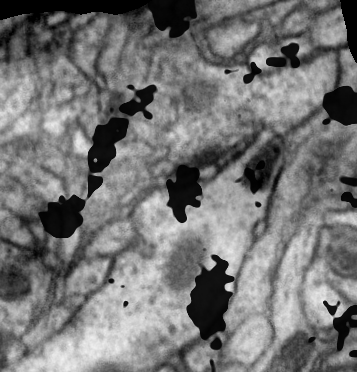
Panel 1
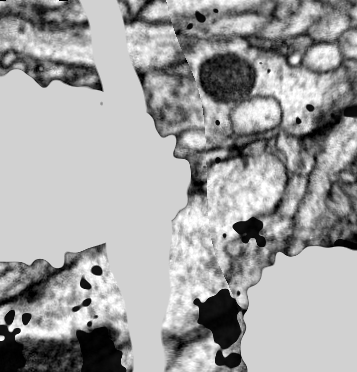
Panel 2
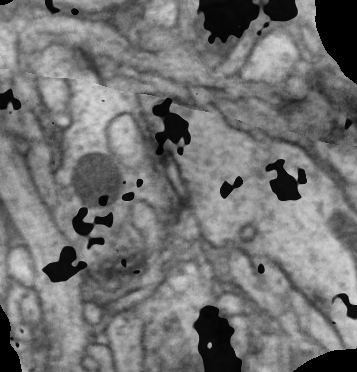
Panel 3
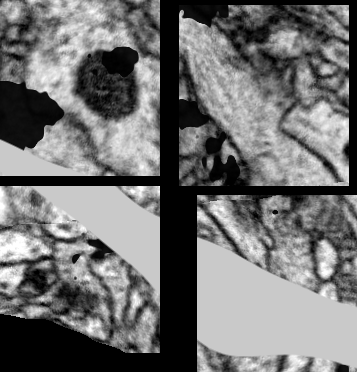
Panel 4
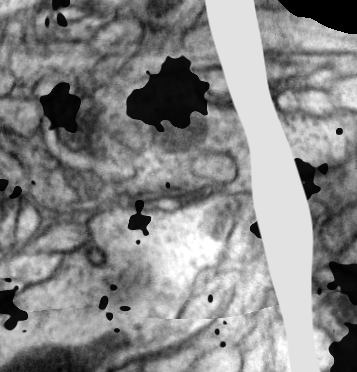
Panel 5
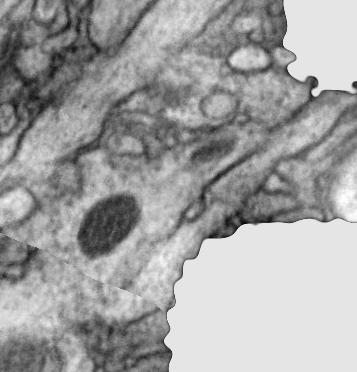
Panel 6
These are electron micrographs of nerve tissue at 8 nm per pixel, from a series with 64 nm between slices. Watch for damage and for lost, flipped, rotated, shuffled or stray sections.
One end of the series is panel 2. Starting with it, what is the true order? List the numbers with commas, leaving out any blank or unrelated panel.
2, 3, 5, 1, 6, 4

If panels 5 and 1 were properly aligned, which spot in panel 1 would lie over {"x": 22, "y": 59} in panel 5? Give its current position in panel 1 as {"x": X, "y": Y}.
{"x": 32, "y": 71}

